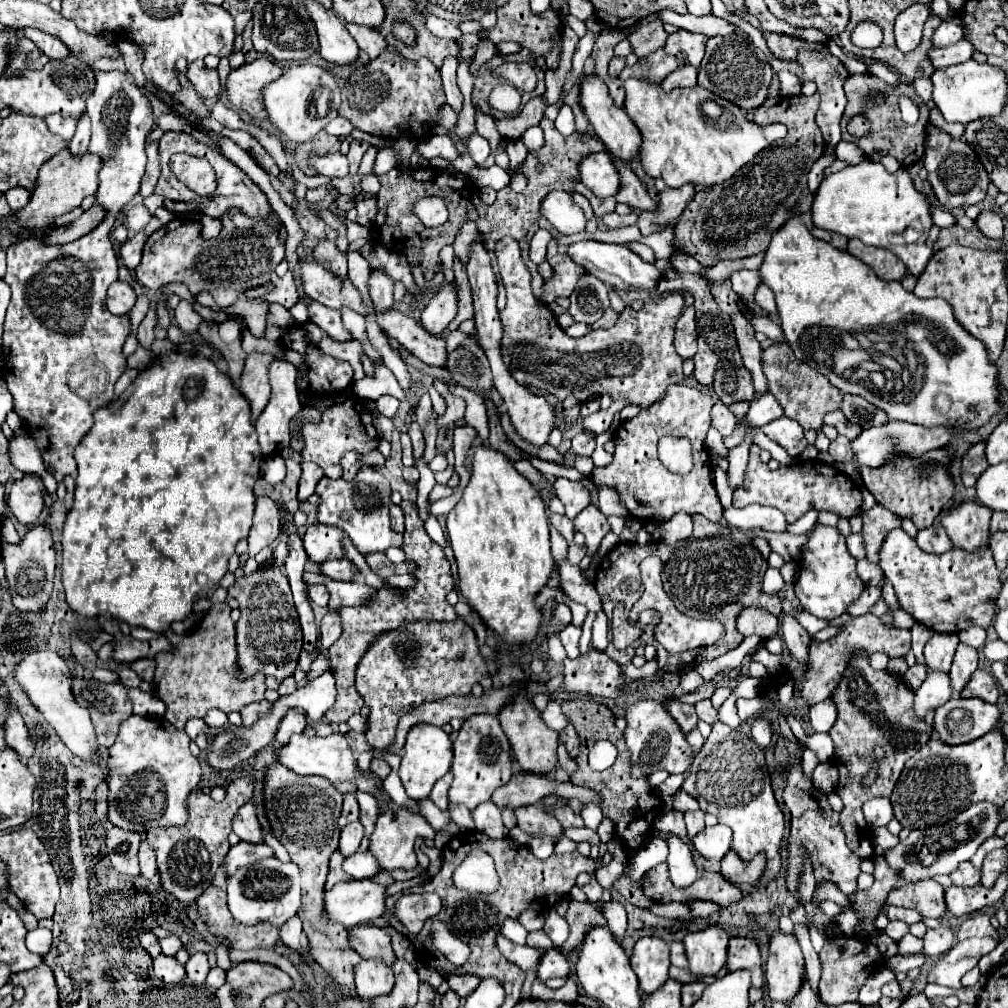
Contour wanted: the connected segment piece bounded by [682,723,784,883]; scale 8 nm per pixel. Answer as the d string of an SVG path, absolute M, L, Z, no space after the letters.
M714 723L710 737L688 769L682 791L692 795L700 803L700 809L716 815L720 823L732 829L732 849L744 861L750 861L760 851L766 853L768 865L764 875L760 877L760 883L768 883L778 875L778 871L782 869L780 841L784 837L784 815L770 787L764 749L752 739L746 727L732 729L724 723Z

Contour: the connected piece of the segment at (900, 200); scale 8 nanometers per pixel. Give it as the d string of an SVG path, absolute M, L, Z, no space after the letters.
M862 161L824 177L814 195L812 223L814 227L846 235L848 239L858 237L866 245L890 249L916 277L923 273L934 254L926 246L926 237L932 227L930 205L926 197L914 189L906 169L888 173L882 163Z

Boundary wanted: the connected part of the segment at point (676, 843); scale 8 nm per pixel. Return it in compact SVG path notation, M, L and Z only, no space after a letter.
M668 837L666 841L668 841L668 847L670 847L670 855L668 855L670 881L678 889L684 889L686 885L690 885L698 879L698 869L692 861L688 845L682 845L682 841L678 837Z

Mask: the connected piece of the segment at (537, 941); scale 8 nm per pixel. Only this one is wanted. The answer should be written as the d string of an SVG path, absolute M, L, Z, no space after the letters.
M532 931L532 933L528 933L528 945L530 945L530 947L550 949L550 947L552 947L552 941L546 937L544 931Z

